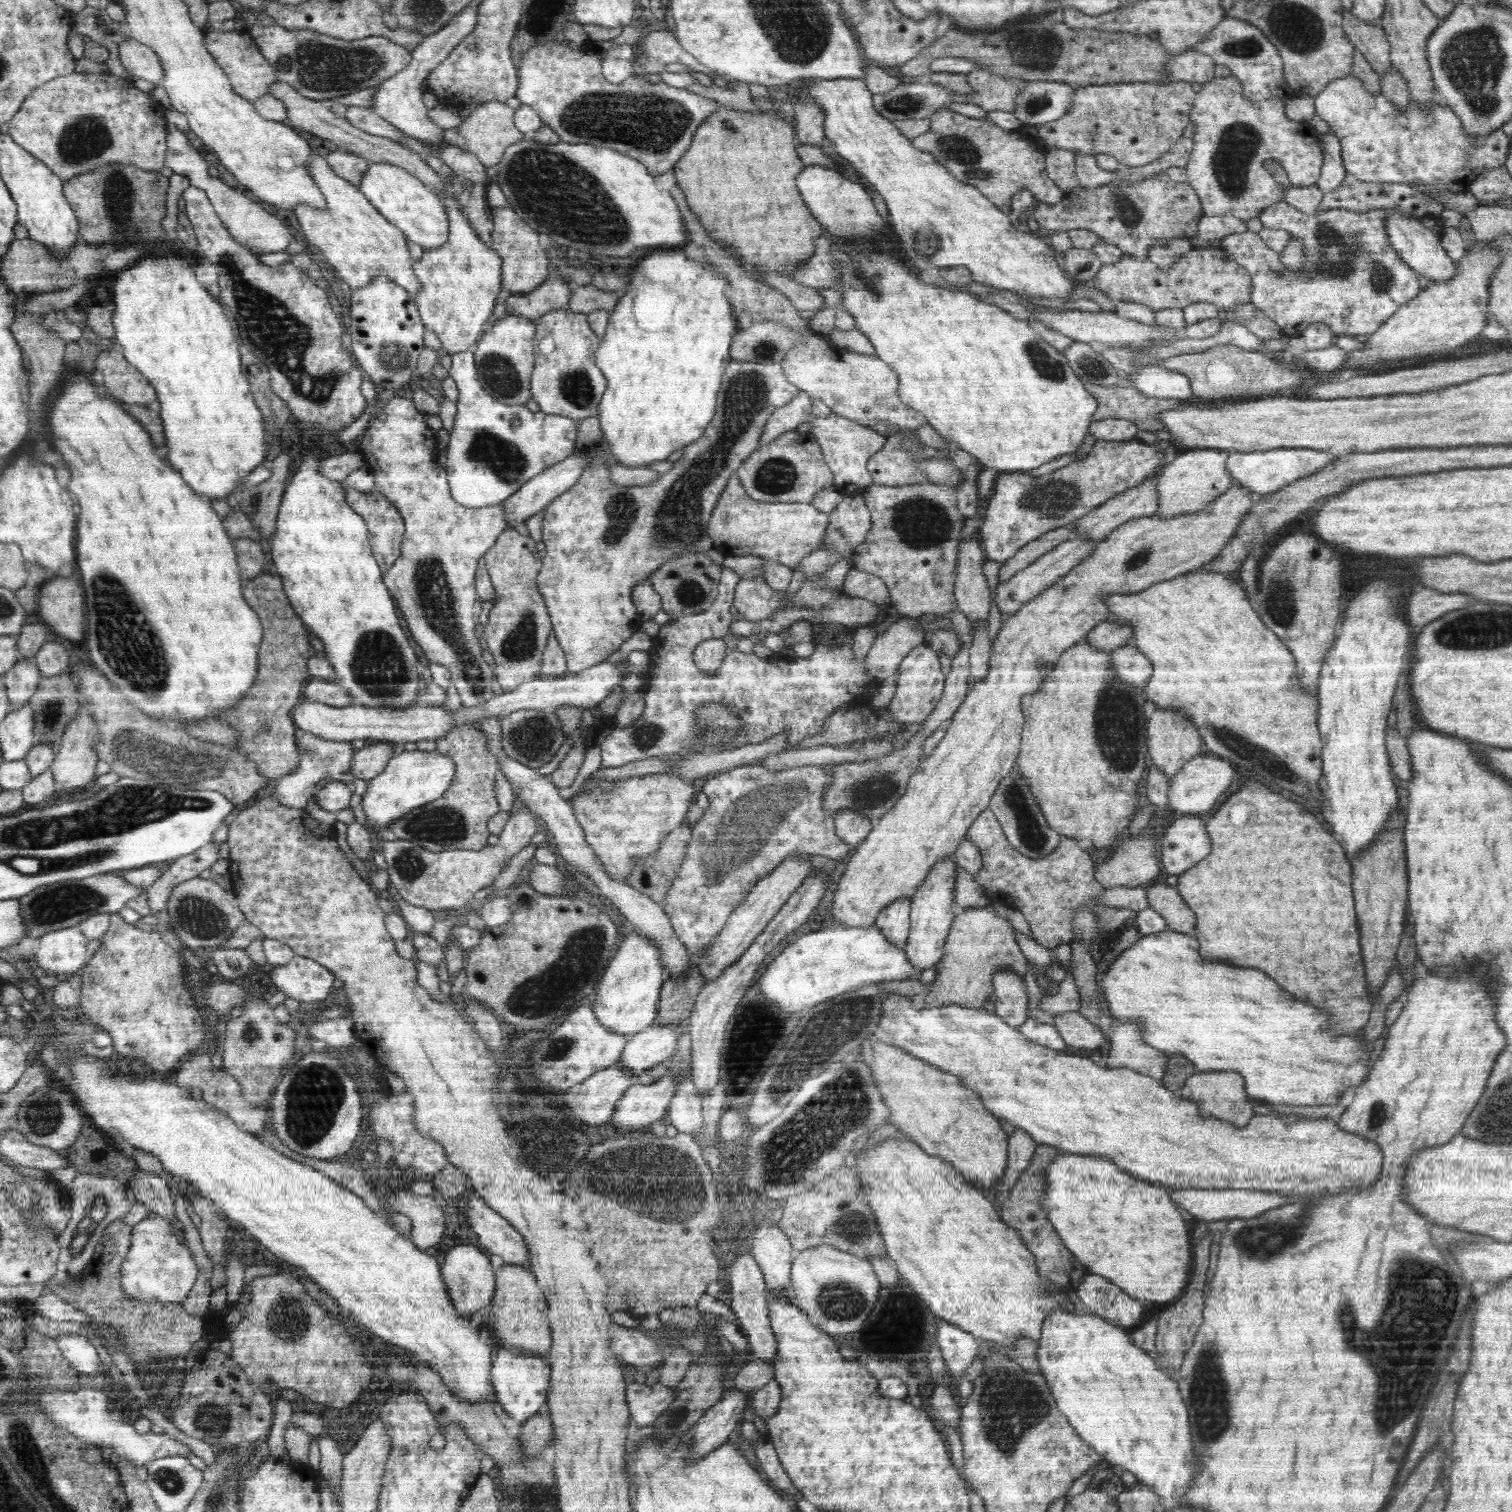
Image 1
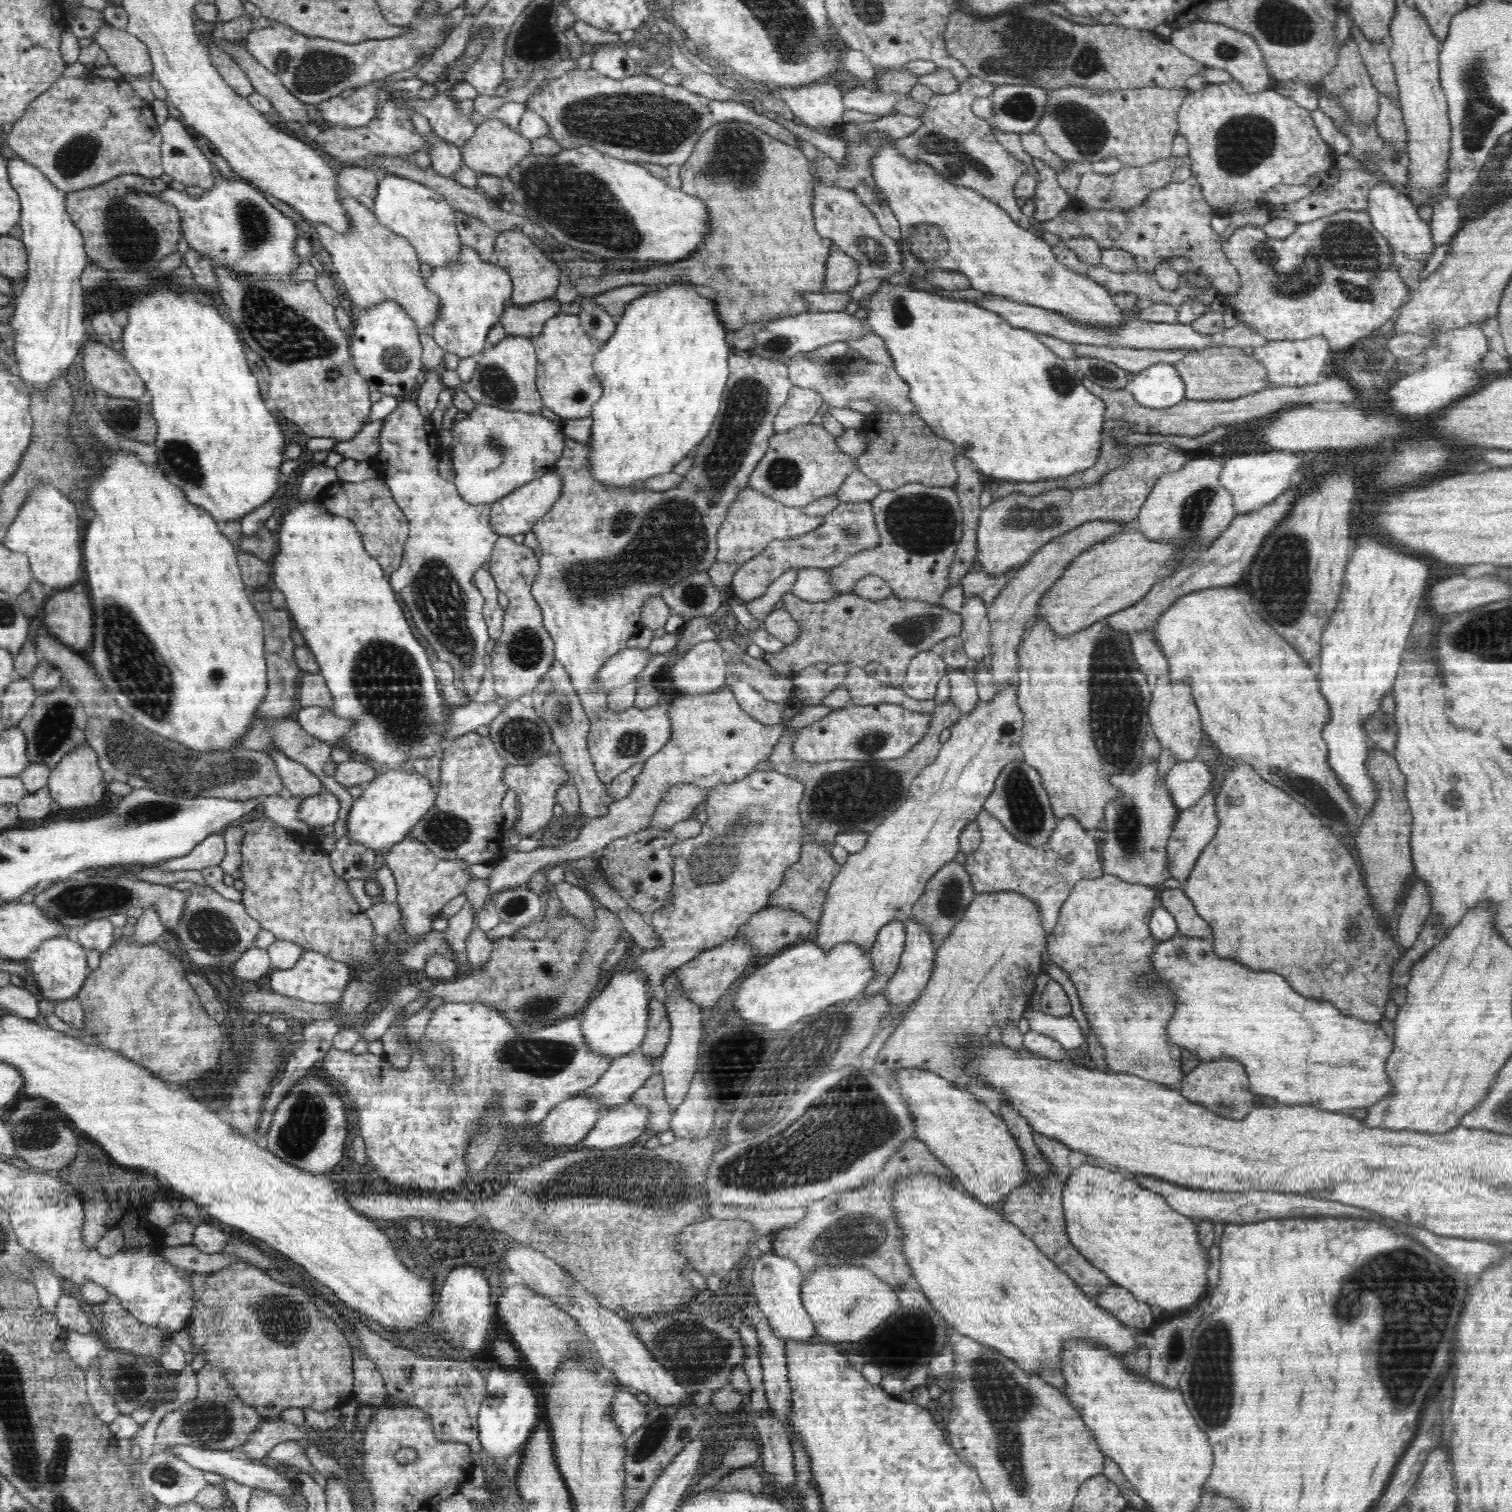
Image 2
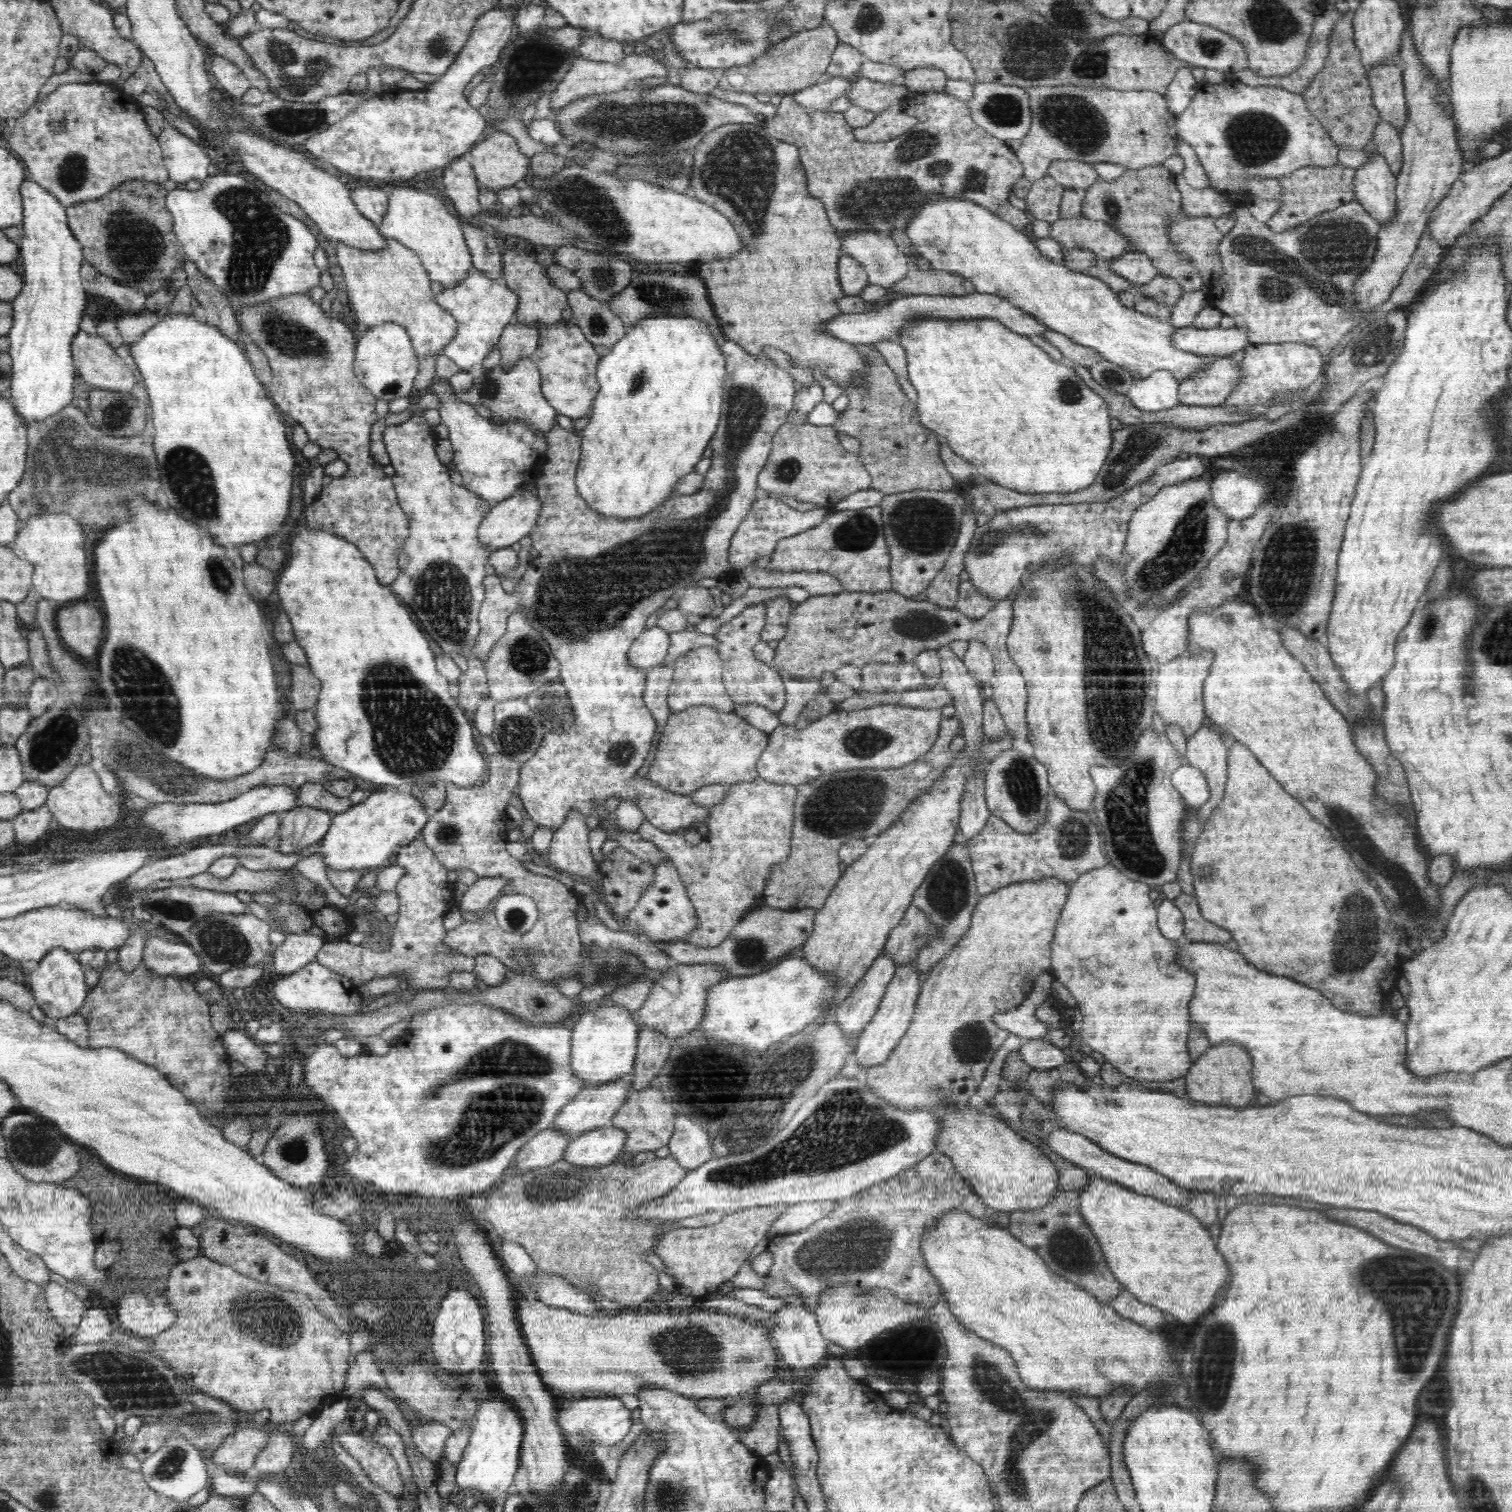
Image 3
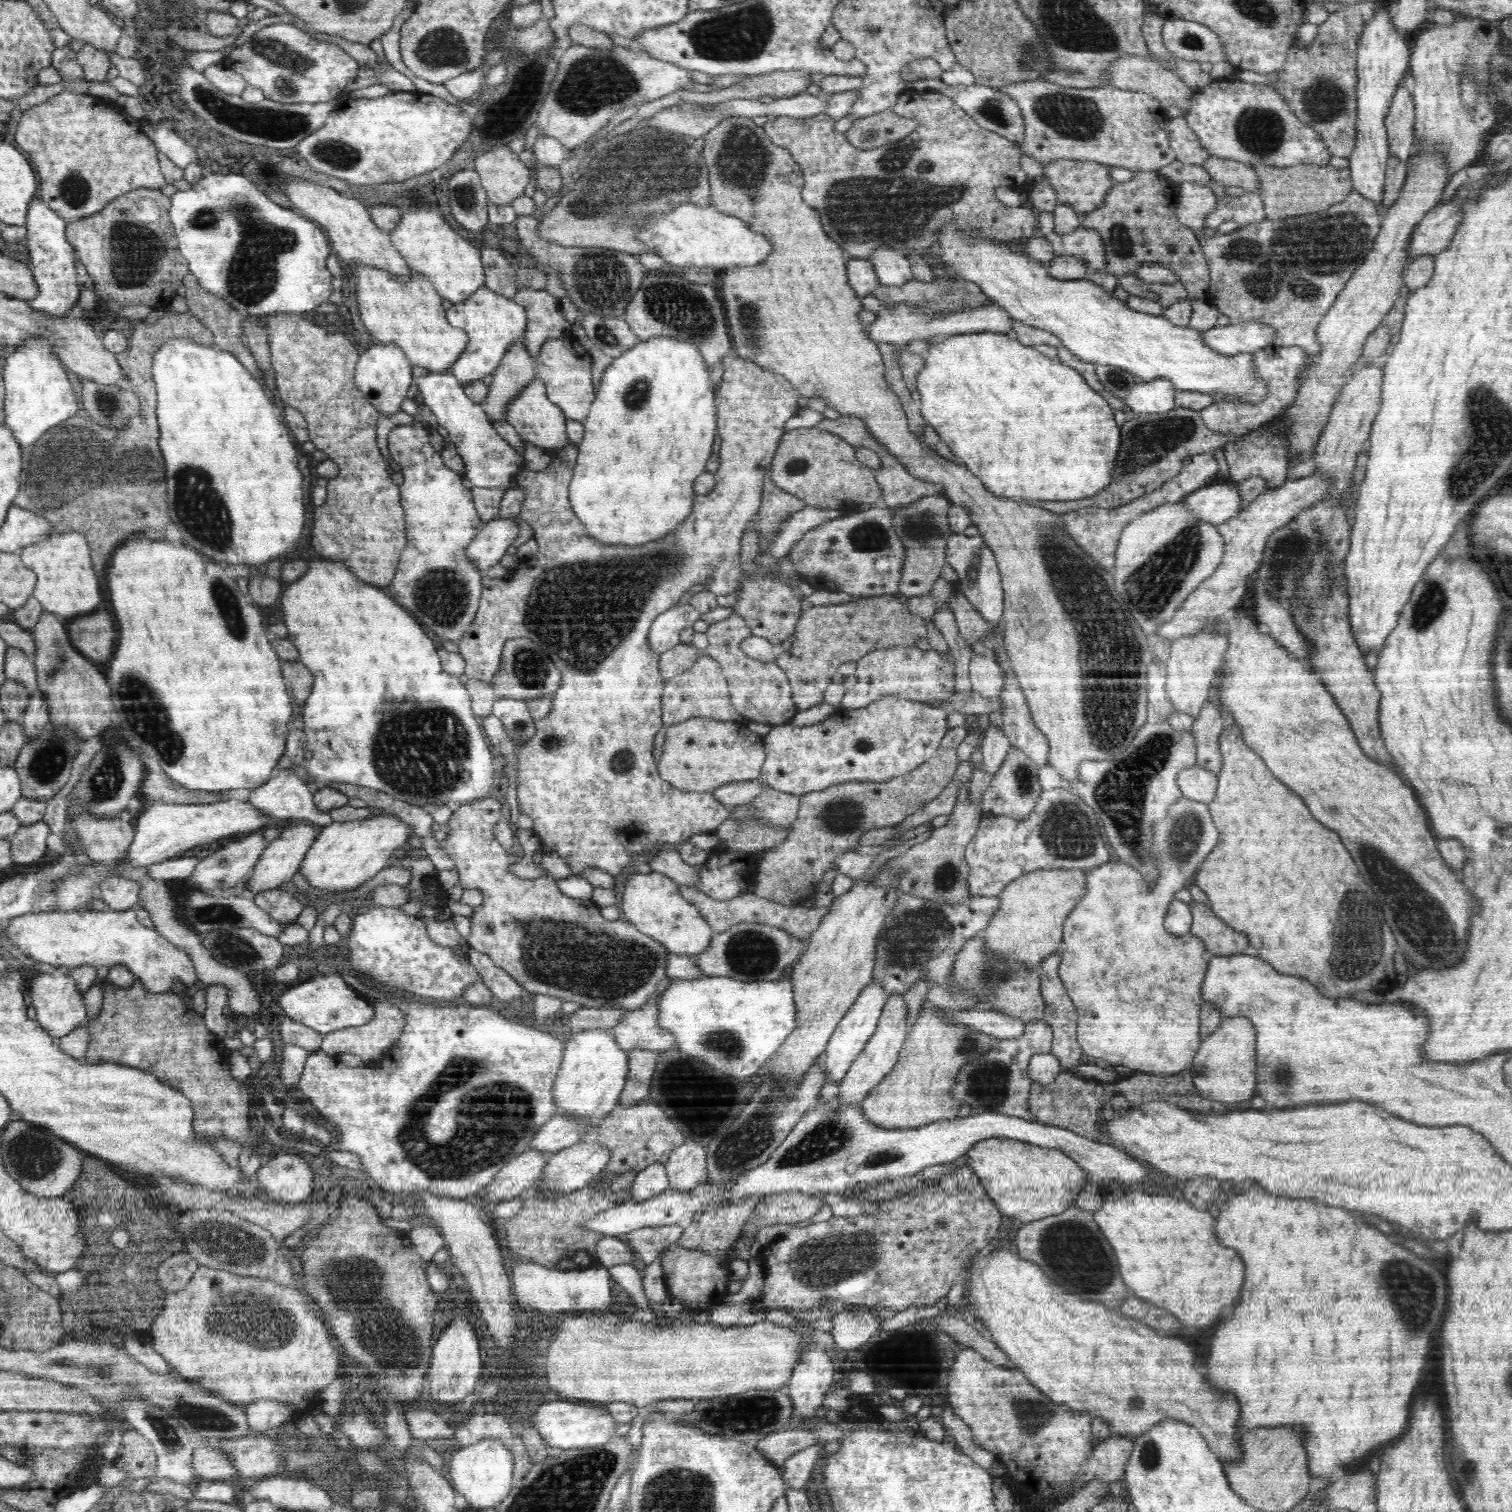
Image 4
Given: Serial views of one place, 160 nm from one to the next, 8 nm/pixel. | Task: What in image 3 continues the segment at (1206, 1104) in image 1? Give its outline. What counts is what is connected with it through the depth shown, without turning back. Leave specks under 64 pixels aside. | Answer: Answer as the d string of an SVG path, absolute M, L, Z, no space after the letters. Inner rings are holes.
M1218 1046L1214 1050L1208 1048L1200 1058L1193 1061L1193 1065L1184 1076L1186 1096L1195 1104L1246 1108L1250 1102L1254 1102L1252 1098L1256 1096L1250 1072L1253 1072L1252 1060L1246 1054L1246 1050L1240 1050L1238 1046Z

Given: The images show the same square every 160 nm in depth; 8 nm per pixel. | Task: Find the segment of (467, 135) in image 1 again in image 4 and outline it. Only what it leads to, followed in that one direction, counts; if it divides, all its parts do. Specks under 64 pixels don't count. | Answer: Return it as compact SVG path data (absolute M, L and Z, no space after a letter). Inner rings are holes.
M509 146L482 153L473 163L489 200L498 206L510 205L516 197L530 192L533 186L530 167Z

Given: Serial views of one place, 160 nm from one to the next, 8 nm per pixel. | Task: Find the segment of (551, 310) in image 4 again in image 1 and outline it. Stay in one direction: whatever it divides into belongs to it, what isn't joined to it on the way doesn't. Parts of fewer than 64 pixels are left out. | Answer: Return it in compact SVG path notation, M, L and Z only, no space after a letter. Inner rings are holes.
M508 204L507 207L503 208L491 205L489 209L493 216L494 225L493 243L490 247L502 259L501 286L508 289L510 294L532 292L538 285L542 285L547 280L548 264L550 264L544 249L538 243L538 232L528 226L528 223L524 222Z

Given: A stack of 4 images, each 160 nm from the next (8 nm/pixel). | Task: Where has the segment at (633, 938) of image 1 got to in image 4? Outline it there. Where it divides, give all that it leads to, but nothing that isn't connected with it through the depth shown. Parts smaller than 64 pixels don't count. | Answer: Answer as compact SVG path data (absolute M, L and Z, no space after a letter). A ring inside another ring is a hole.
M586 1029L565 1036L562 1062L552 1084L557 1113L596 1129L618 1106L628 1076L628 1053L618 1047L611 1029Z

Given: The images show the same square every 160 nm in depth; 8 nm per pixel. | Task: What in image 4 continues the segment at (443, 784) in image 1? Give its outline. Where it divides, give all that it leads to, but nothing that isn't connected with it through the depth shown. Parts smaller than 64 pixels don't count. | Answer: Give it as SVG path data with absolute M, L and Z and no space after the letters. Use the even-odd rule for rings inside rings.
M376 812L373 817L365 818L361 821L336 822L323 826L322 832L312 844L310 851L306 853L305 860L301 863L300 872L309 882L310 888L320 894L342 894L358 889L366 881L379 874L388 866L388 860L395 850L403 847L408 838L413 835L413 828L398 820L395 816L388 813Z

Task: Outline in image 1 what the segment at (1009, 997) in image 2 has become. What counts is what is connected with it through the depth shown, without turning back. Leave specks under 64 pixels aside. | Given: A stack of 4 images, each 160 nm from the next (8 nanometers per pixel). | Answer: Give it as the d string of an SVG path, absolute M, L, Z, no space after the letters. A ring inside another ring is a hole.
M984 907L968 908L955 916L948 932L943 957L936 964L937 977L930 986L925 1006L960 1005L968 1009L984 1009L984 1002L992 998L992 977L1000 970L1024 978L1026 957L1014 936L1014 928L994 914L994 910Z

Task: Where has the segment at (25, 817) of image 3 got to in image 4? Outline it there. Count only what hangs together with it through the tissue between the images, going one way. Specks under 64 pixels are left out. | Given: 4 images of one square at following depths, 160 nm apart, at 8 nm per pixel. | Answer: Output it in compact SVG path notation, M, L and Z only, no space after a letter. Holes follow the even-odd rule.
M43 820L29 825L21 824L18 832L8 838L14 865L26 866L38 862L47 851L47 839L50 834L48 823Z

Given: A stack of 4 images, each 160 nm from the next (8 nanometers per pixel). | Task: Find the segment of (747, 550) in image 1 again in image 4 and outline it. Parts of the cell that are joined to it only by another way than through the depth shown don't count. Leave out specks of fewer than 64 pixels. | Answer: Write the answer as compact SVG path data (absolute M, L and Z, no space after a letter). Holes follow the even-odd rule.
M806 505L783 522L782 529L779 530L775 540L771 542L766 554L778 559L786 556L794 549L804 534L822 525L823 522L842 516L841 512L842 509L819 509Z

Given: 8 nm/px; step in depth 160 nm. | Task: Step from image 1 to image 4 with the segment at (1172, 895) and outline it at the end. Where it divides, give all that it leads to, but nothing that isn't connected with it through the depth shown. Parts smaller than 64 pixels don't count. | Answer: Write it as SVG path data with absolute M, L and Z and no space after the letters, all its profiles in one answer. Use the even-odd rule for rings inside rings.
M1191 903L1193 921L1190 932L1203 939L1207 951L1212 955L1227 957L1228 955L1243 953L1250 945L1250 938L1228 926L1218 918L1210 907L1204 904Z

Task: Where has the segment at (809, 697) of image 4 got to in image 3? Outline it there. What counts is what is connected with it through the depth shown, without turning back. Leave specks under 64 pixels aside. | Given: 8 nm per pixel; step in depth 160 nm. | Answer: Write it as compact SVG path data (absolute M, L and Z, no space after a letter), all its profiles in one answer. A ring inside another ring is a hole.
M844 590L840 594L811 596L793 608L788 621L787 634L778 641L774 658L770 664L795 679L819 680L822 672L834 672L844 665L862 667L866 666L868 662L913 662L923 650L947 646L954 640L980 641L988 647L993 656L995 669L990 684L993 688L994 703L996 703L1005 722L1007 734L1012 735L1013 739L1022 738L1031 742L1025 715L1028 698L1026 681L1011 659L1006 646L1012 626L1013 594L994 603L994 608L990 612L987 612L979 620L972 620L972 618L956 611L955 608L946 609L930 601L916 601L893 590L878 591L877 593Z

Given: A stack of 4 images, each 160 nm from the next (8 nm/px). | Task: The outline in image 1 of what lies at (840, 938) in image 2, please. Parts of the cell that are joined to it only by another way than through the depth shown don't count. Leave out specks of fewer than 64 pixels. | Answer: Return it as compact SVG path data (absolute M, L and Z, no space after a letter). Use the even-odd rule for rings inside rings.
M1233 482L1232 490L1228 490L1228 494L1224 494L1224 498L1216 502L1216 506L1208 506L1204 514L1181 514L1172 518L1156 518L1152 515L1120 525L1097 543L1096 550L1088 558L1082 558L1068 574L1061 575L1052 586L1027 602L1018 613L1001 622L1002 626L991 644L988 674L975 681L975 686L968 691L963 704L947 723L947 731L942 740L909 778L906 792L882 818L874 821L868 838L857 846L854 856L842 873L836 890L838 894L834 896L834 918L838 924L866 927L875 924L876 917L882 910L898 902L900 898L912 898L916 889L926 880L927 874L939 862L955 856L970 825L989 807L1002 778L1016 768L1024 724L1022 696L1040 690L1042 667L1049 668L1048 664L1056 662L1062 652L1085 638L1098 623L1107 620L1110 607L1107 606L1106 598L1143 592L1152 585L1171 581L1174 577L1212 562L1236 534L1238 524L1242 524L1244 520L1242 516L1250 512L1255 496L1248 491Z

